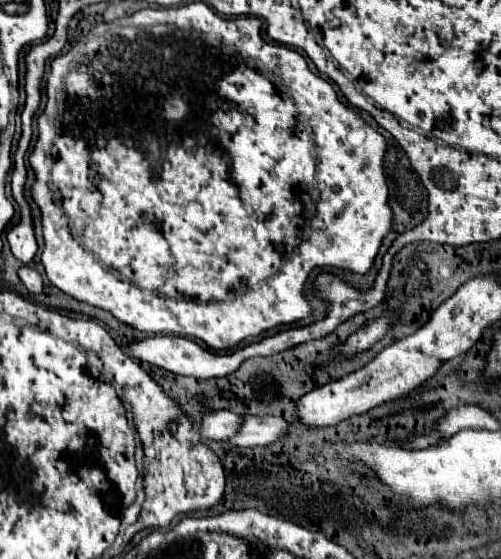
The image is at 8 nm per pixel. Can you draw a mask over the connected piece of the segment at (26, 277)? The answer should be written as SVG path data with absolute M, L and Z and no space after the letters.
M23 265L23 267L19 267L17 275L19 275L21 283L23 283L31 293L41 293L41 291L43 291L43 279L41 279L41 275L39 275L33 267Z

